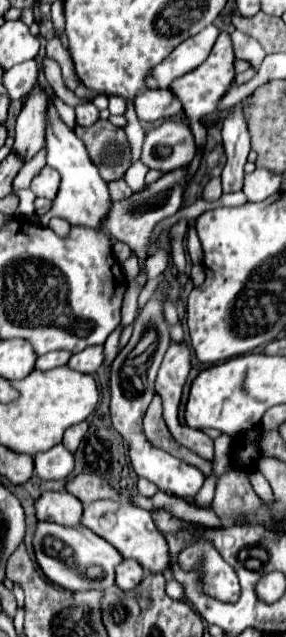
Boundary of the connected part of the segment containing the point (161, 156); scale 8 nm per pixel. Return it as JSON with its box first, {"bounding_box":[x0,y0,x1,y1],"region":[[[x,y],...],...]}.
{"bounding_box":[141,120,195,172],"region":[[[165,120],[161,126],[145,134],[141,160],[149,168],[171,172],[189,166],[193,158],[195,138],[187,122]]]}

